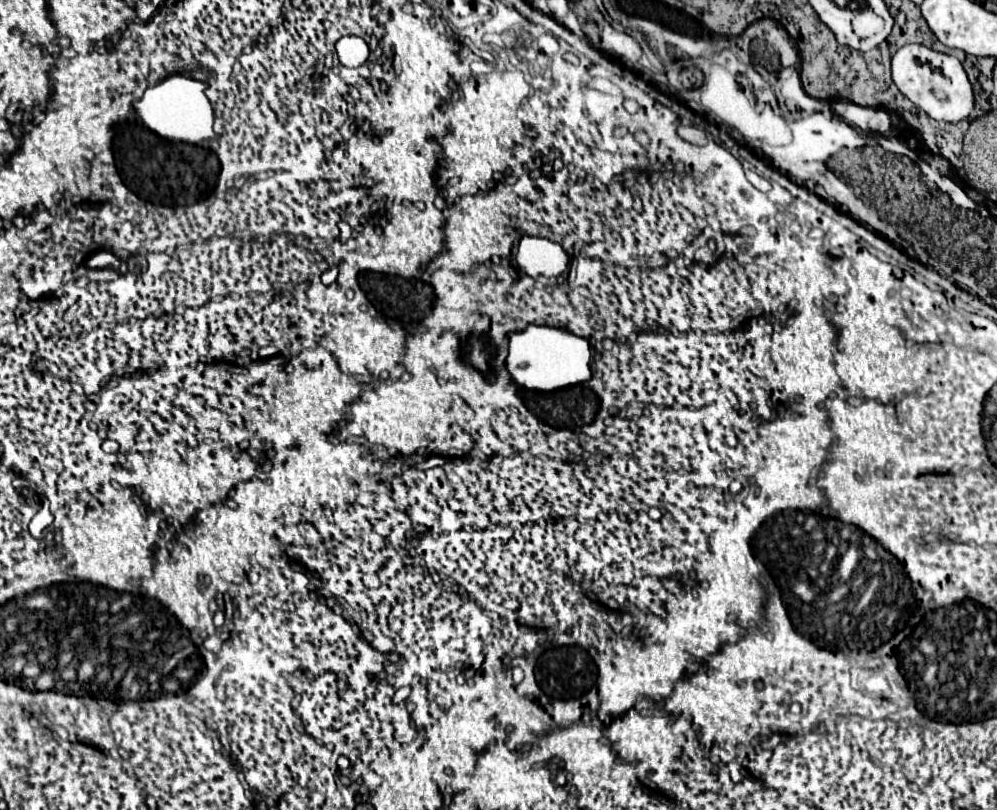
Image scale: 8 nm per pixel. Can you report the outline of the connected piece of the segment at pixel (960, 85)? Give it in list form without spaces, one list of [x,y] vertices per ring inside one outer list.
[[[923,45],[901,47],[891,61],[891,75],[897,89],[919,109],[923,109],[935,121],[955,123],[967,119],[975,107],[975,93],[967,79],[967,73],[957,57],[937,53]]]

